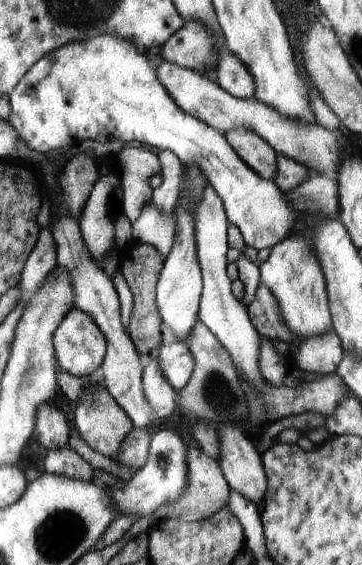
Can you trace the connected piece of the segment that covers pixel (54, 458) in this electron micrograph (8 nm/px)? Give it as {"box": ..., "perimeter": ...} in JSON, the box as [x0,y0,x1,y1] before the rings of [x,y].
{"box":[43,446,95,482],"perimeter":[[[68,446],[58,450],[47,450],[43,464],[44,472],[48,474],[65,476],[70,480],[82,480],[82,482],[95,481],[90,464]]]}

